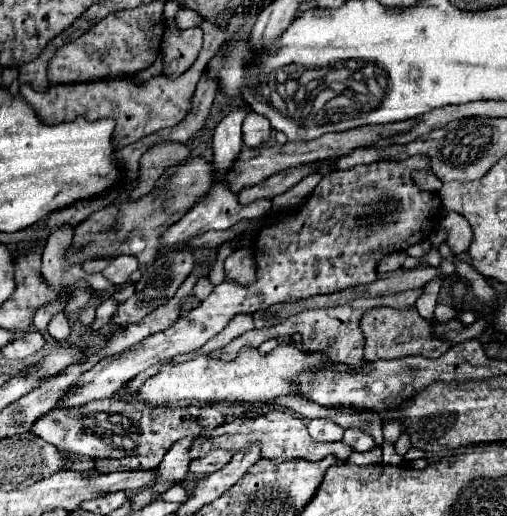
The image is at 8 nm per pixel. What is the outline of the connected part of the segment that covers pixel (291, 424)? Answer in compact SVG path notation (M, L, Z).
M269 412L269 414L263 414L263 416L257 416L253 420L247 420L243 424L239 422L229 422L229 424L223 424L211 432L205 432L201 434L193 446L189 448L189 458L203 458L209 450L213 448L225 448L225 450L231 450L231 452L241 452L241 450L247 450L251 448L251 444L259 444L259 452L261 452L261 458L267 458L267 460L273 460L273 462L287 462L287 460L295 460L295 458L301 458L301 460L321 460L329 454L337 456L339 460L347 460L349 454L353 452L347 444L343 442L313 442L309 432L307 432L307 426L304 424L302 418L297 418L291 413Z

